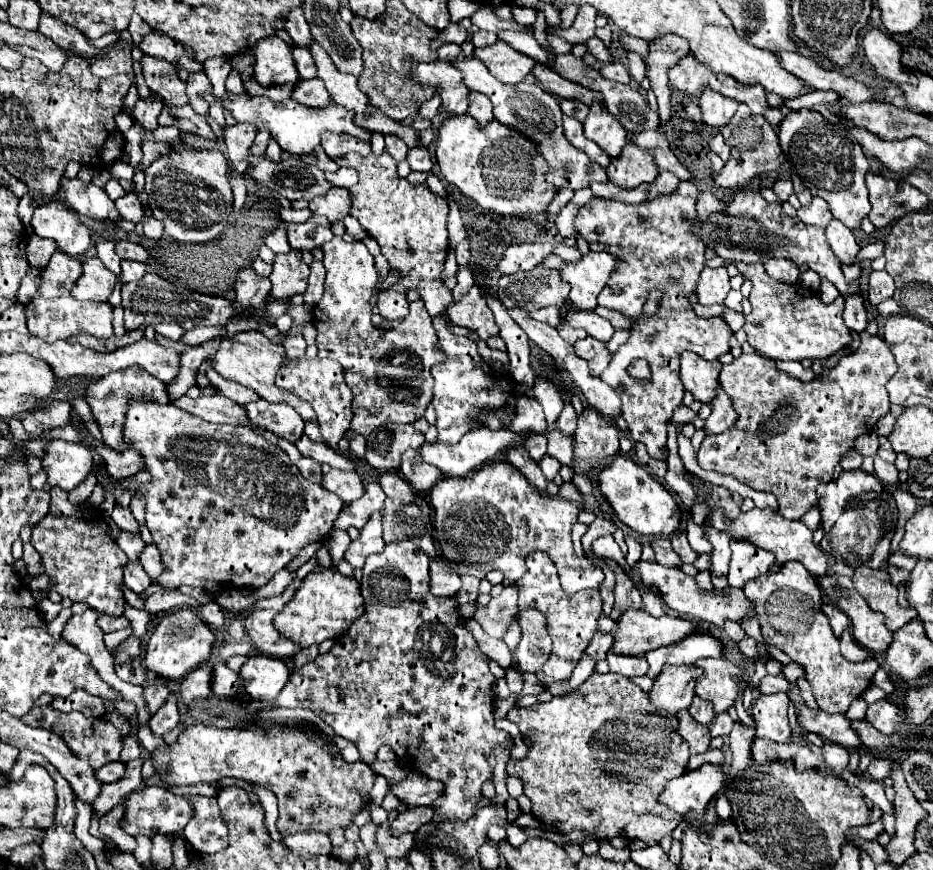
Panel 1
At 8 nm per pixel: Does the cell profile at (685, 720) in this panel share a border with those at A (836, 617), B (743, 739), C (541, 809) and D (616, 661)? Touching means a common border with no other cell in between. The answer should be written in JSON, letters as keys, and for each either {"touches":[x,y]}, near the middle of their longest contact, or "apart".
{"A":"apart","B":"apart","C":{"touches":[680,735]},"D":"apart"}

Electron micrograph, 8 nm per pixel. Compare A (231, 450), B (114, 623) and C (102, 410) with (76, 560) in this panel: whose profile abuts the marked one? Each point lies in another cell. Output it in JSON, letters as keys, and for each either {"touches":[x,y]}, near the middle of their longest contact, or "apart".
{"A":"apart","B":{"touches":[110,615]},"C":"apart"}

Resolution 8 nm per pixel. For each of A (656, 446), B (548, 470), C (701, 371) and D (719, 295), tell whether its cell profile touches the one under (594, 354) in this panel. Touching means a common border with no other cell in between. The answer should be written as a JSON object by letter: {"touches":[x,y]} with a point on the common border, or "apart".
{"A":{"touches":[605,367]},"B":"apart","C":"apart","D":"apart"}

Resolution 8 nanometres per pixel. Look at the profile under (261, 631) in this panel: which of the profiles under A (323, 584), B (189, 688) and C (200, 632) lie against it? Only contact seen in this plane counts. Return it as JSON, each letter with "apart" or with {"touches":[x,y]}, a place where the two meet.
{"A":{"touches":[285,635]},"B":"apart","C":"apart"}

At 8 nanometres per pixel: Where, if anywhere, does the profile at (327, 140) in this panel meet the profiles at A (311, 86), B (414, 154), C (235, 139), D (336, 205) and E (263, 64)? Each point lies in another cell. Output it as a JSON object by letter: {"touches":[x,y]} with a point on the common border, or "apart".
{"A":"apart","B":"apart","C":"apart","D":"apart","E":"apart"}

